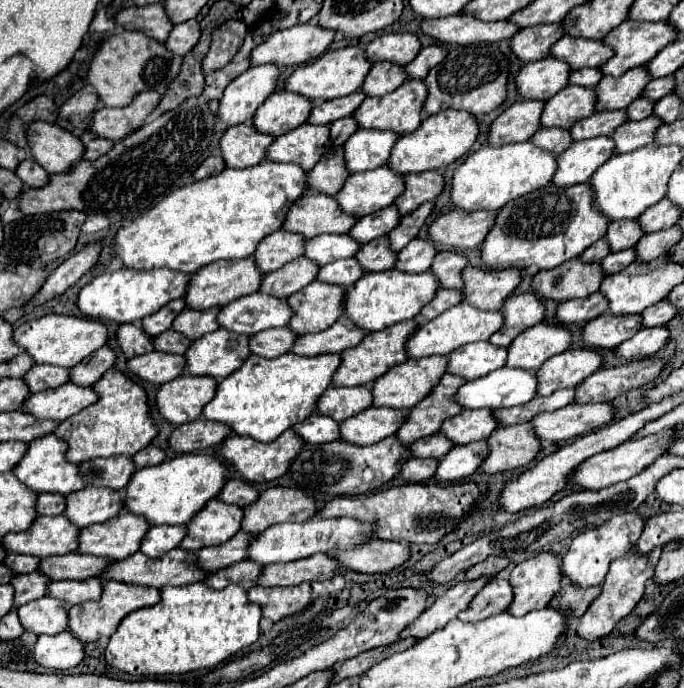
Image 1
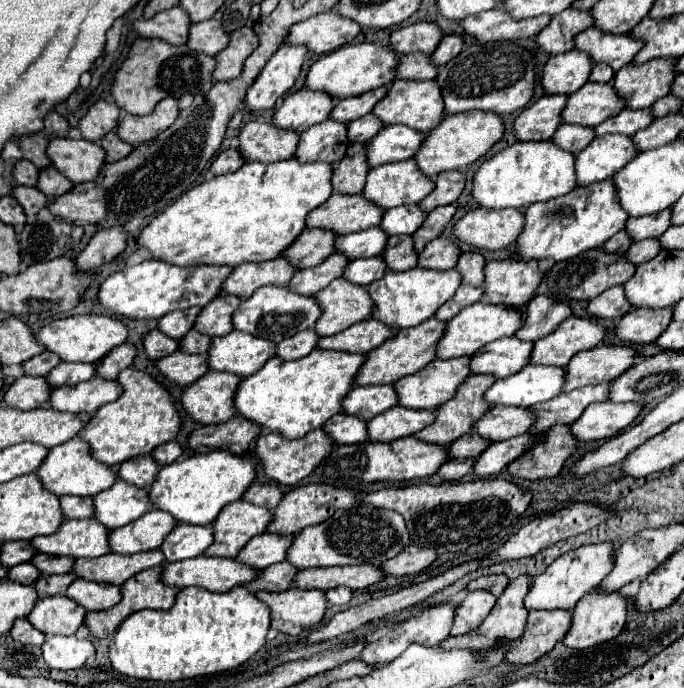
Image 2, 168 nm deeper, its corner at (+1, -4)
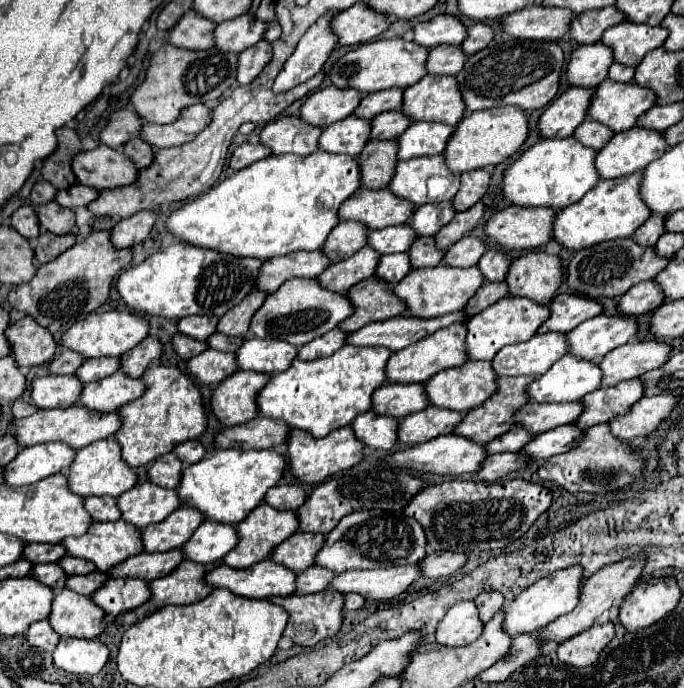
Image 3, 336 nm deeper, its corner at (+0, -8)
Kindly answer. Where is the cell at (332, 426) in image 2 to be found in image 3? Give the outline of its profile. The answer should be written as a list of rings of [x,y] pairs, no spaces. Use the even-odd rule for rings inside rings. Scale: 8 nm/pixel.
[[[365,412],[353,420],[353,430],[359,440],[367,448],[379,448],[379,450],[391,450],[397,442],[397,428],[399,420],[393,416],[379,416],[375,412]]]

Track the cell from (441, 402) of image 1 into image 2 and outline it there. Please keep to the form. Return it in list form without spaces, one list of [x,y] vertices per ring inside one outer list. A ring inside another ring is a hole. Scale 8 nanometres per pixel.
[[[474,374],[468,376],[468,378],[458,386],[454,398],[450,398],[446,404],[442,404],[440,408],[436,408],[436,412],[434,412],[436,420],[434,420],[430,426],[426,426],[426,428],[422,428],[420,432],[416,432],[414,436],[420,438],[420,440],[426,442],[426,444],[450,444],[450,442],[454,442],[456,438],[468,434],[468,432],[472,430],[472,424],[478,420],[478,416],[482,416],[482,414],[490,408],[488,404],[484,404],[482,394],[484,394],[486,388],[492,386],[494,380],[496,380],[494,376],[474,376]]]

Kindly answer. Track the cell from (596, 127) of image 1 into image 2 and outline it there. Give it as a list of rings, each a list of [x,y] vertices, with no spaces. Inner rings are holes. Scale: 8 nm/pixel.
[[[624,108],[624,112],[620,112],[620,114],[604,120],[602,124],[594,126],[594,132],[596,132],[596,136],[604,136],[604,134],[632,136],[638,130],[646,128],[652,120],[654,118],[650,114],[650,108],[646,108],[646,110],[630,110],[630,108]]]

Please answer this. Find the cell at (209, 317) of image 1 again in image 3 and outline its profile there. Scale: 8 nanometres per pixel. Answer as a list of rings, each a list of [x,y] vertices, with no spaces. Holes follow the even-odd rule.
[[[255,290],[251,292],[239,306],[231,308],[217,326],[217,332],[223,332],[227,336],[247,336],[249,334],[249,324],[253,314],[261,308],[261,304],[265,302],[269,294],[263,290]]]

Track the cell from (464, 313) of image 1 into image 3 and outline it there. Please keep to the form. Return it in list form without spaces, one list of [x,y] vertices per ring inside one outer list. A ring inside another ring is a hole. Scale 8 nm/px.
[[[505,296],[497,304],[489,306],[487,310],[475,314],[467,320],[467,354],[471,360],[493,360],[493,356],[507,344],[519,344],[529,340],[537,334],[537,328],[549,318],[549,306],[537,304],[529,298],[519,296]]]

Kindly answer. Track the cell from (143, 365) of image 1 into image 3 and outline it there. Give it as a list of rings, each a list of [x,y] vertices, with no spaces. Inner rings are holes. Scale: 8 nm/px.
[[[205,350],[201,356],[195,356],[193,360],[187,362],[191,376],[199,384],[221,384],[227,376],[239,370],[235,352],[219,352],[219,350]]]

